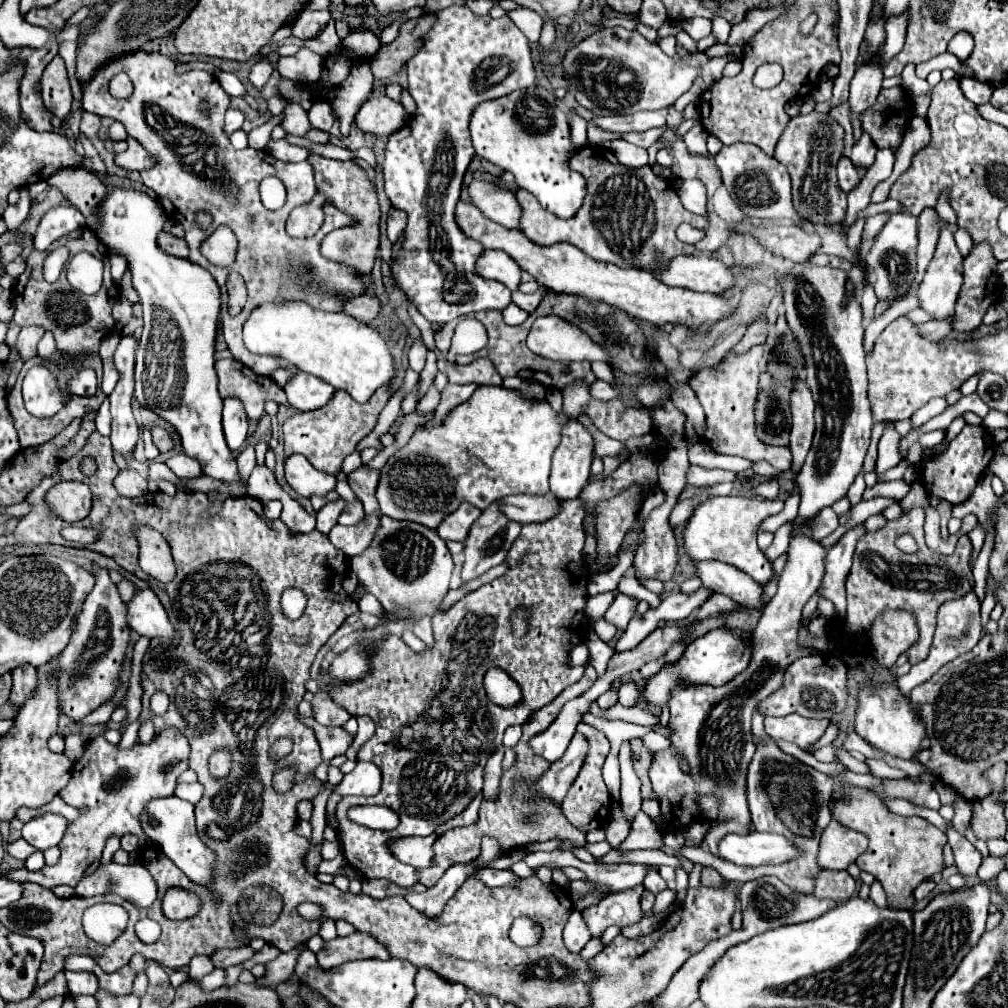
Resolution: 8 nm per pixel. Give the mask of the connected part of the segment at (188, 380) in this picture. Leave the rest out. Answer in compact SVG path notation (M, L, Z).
M109 190L95 208L95 216L99 220L95 236L127 260L133 288L143 306L145 324L135 364L135 400L177 430L183 452L201 464L205 476L223 482L239 480L235 456L221 428L223 398L215 372L219 286L199 264L161 250L157 234L167 218L163 206L145 190Z

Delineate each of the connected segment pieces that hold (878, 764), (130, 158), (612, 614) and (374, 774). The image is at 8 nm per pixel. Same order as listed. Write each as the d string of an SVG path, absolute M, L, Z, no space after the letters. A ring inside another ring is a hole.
M867 758L865 762L869 766L871 774L881 779L903 779L908 777L908 774L906 772L890 767L882 760Z
M127 138L127 144L129 148L123 152L123 154L117 154L115 156L115 162L117 166L123 166L125 170L147 170L147 168L153 168L157 164L155 156L151 156L135 138Z
M617 594L615 600L613 600L613 604L609 606L609 610L605 612L605 620L609 624L613 624L617 630L623 632L627 628L629 620L633 618L635 606L637 606L637 602L633 598L629 598L625 594Z
M357 762L355 770L345 774L343 780L333 788L339 796L373 796L381 788L381 772L371 762Z

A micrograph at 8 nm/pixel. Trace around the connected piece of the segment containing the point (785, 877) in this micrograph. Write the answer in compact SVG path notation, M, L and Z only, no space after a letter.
M757 710L753 714L753 734L755 738L767 742L757 746L757 752L753 756L753 762L749 764L749 774L747 774L747 800L749 800L755 830L781 834L787 840L791 840L791 844L799 850L799 856L795 860L789 860L779 866L763 866L763 870L769 870L769 874L781 878L797 894L811 894L815 872L819 872L819 864L817 864L819 836L823 834L823 830L831 820L831 794L835 782L831 776L821 774L819 770L785 754L765 734L763 716Z

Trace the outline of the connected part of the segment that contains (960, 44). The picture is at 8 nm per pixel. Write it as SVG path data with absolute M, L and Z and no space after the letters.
M957 32L957 36L948 43L947 50L959 60L966 60L974 49L974 39L969 32Z

